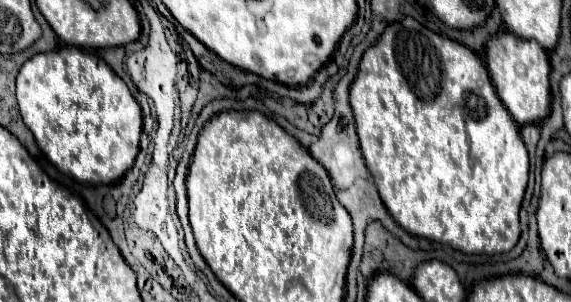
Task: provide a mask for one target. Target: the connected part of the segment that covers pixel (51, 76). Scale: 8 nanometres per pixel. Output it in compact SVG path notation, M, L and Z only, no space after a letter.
M60 47L34 55L18 71L16 99L22 121L32 131L42 153L68 177L90 185L110 185L120 181L134 165L142 135L142 109L126 83L96 53L78 47Z

